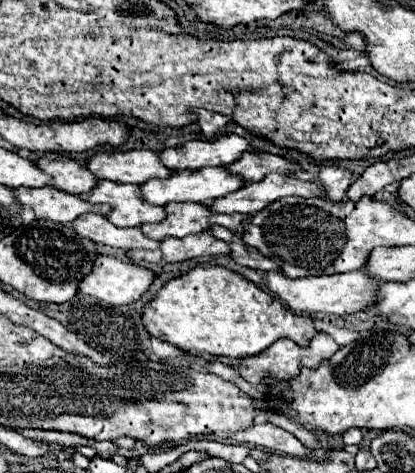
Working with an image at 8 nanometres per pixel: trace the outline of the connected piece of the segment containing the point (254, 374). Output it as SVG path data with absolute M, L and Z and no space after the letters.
M318 332L318 334L312 338L312 342L310 342L308 348L298 346L298 344L294 344L292 340L276 340L270 348L262 350L258 356L240 358L240 360L236 362L236 368L240 370L240 376L242 376L244 380L248 380L250 384L260 384L260 382L266 380L266 376L274 376L276 380L284 380L284 378L288 380L290 376L296 376L302 366L308 366L308 368L320 366L320 362L326 360L326 358L330 358L338 348L340 348L340 346L336 346L336 342L332 340L332 336L326 334L326 332Z

